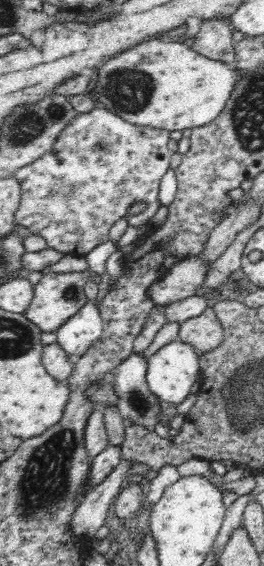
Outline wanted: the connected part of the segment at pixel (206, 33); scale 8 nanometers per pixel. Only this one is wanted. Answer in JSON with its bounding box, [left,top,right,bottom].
[192,19,235,65]

